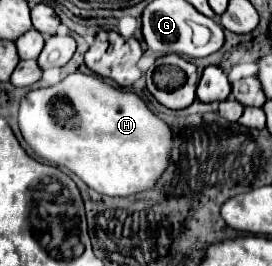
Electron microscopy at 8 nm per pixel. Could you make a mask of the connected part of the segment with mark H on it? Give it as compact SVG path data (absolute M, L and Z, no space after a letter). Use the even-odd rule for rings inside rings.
M71 73L53 87L31 89L25 93L19 103L19 129L25 143L41 161L66 174L68 171L74 173L91 189L103 195L125 197L143 189L151 189L169 163L171 129L147 109L139 95L117 89L97 75Z

